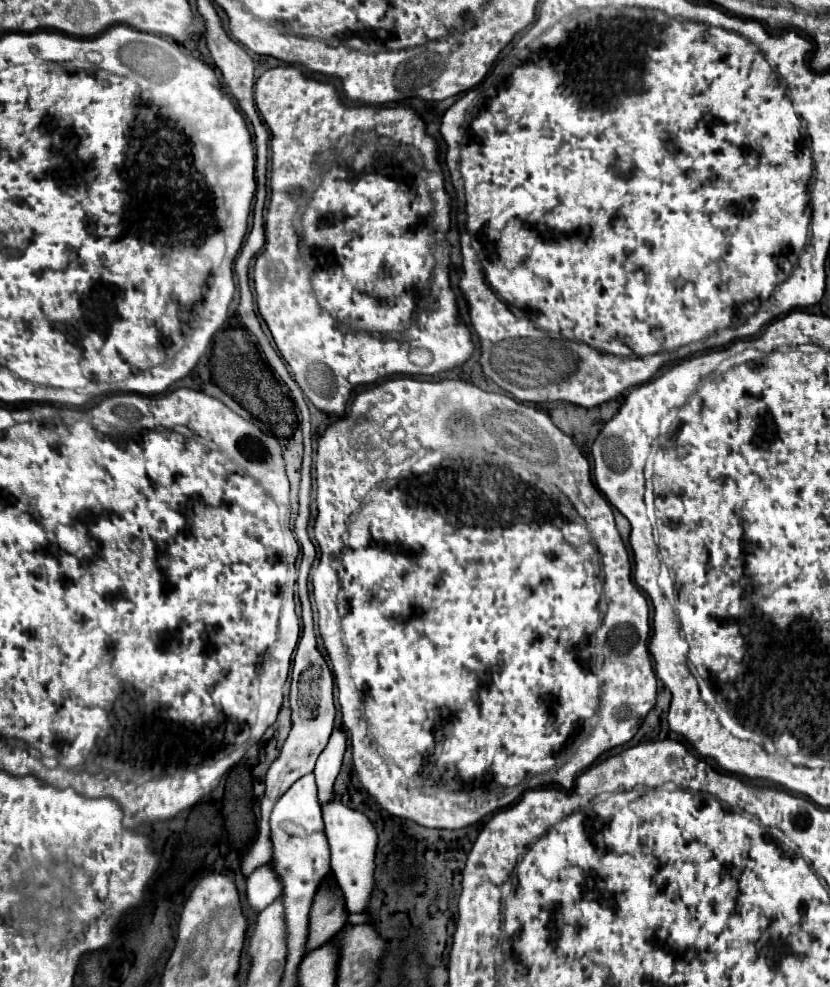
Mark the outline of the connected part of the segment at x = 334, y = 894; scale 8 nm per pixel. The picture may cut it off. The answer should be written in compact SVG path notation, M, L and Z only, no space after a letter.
M323 888L317 892L311 912L309 912L309 938L307 938L307 952L327 944L331 936L343 928L347 922L347 912L345 912L345 898L341 890L329 890Z

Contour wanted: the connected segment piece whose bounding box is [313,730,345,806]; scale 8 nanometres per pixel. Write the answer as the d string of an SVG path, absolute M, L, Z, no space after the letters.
M335 730L325 752L319 756L315 772L313 772L317 782L317 798L321 806L325 806L333 796L333 784L341 768L343 752L345 752L345 732Z

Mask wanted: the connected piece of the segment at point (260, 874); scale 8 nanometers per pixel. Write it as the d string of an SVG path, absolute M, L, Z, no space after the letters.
M265 864L257 868L249 878L247 878L247 904L253 912L263 912L275 898L281 896L281 882L277 874L273 872L273 864Z

